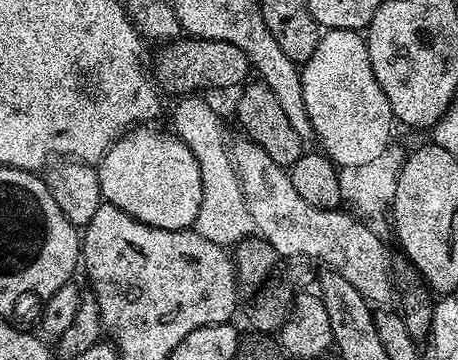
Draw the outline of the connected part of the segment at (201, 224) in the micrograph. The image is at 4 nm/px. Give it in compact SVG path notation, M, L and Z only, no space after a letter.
M198 93L189 94L178 99L175 115L171 122L174 133L197 156L201 168L201 208L195 217L193 227L195 233L205 236L205 240L213 240L213 244L224 248L234 247L244 238L252 237L256 233L253 216L249 216L249 208L245 204L243 189L235 171L232 151L227 150L227 134L223 131L223 124L219 114L206 102L206 97Z

